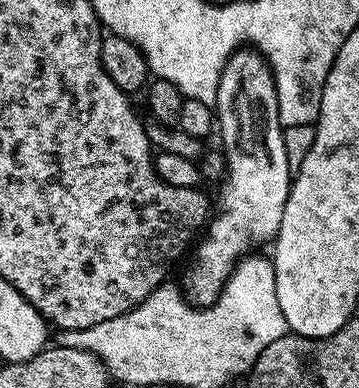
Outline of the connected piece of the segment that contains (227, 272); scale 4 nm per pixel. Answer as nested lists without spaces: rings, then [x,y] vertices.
[[[244,46],[228,58],[217,86],[213,111],[227,171],[221,181],[219,213],[210,217],[205,228],[207,237],[198,241],[199,249],[185,287],[186,299],[200,309],[219,299],[224,284],[248,253],[266,240],[274,241],[293,179],[293,165],[285,154],[284,127],[279,121],[275,74],[262,52]]]

